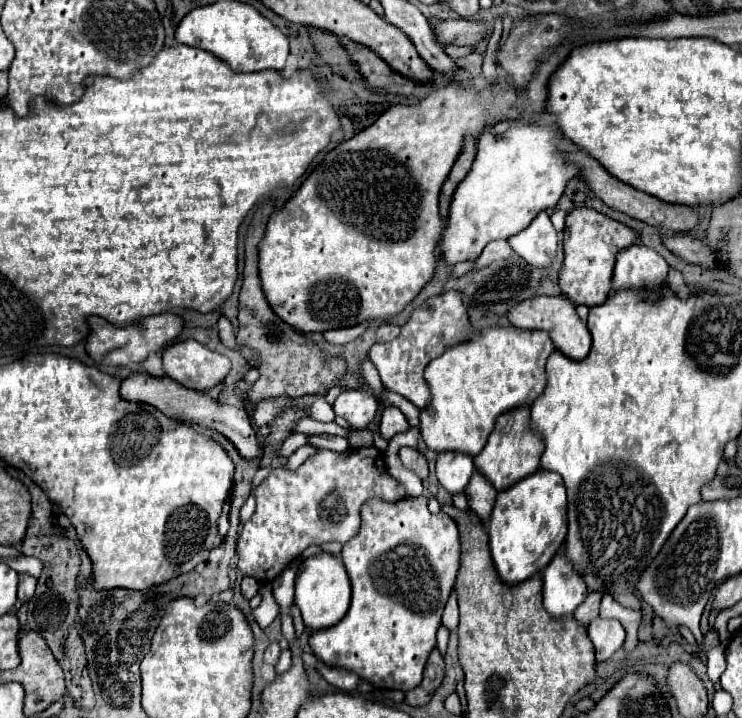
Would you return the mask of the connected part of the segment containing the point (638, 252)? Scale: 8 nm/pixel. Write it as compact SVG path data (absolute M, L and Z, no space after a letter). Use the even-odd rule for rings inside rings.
M636 242L618 252L612 288L616 290L622 286L640 288L650 282L664 282L666 274L668 274L666 260L652 248L646 248L644 244Z

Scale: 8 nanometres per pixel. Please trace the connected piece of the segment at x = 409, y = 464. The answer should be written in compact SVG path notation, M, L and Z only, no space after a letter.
M400 448L398 452L402 464L408 468L408 470L414 470L420 478L426 478L428 476L428 462L426 462L426 456L422 452L418 452L416 448Z

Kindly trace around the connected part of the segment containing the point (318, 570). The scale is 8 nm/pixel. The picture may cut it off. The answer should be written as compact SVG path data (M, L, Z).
M322 552L318 556L306 558L302 562L302 568L296 576L296 594L294 594L294 604L300 608L304 624L310 630L324 630L328 626L334 626L340 622L340 618L348 612L352 598L352 588L350 588L350 578L346 574L346 568L342 560L334 554Z

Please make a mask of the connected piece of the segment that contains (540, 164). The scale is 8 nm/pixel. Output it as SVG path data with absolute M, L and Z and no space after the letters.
M514 124L504 134L496 134L494 128L482 130L482 134L478 136L476 160L452 196L448 220L444 222L444 232L438 242L438 248L446 264L458 264L464 260L478 258L488 242L508 240L510 236L524 230L538 212L556 206L556 202L564 194L566 182L578 174L578 168L574 164L564 162L564 158L560 156L556 146L558 138L560 138L560 130L556 128L556 124L552 126Z

